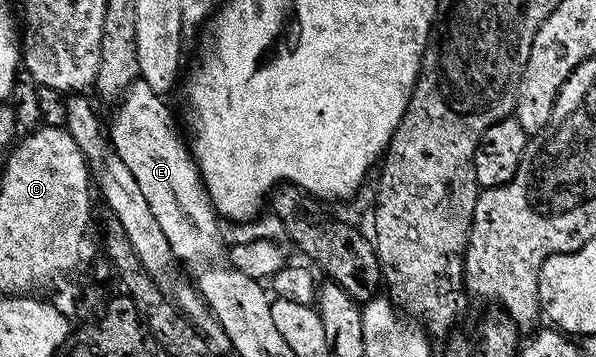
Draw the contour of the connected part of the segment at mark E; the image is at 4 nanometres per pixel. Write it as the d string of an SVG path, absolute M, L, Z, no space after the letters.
M135 80L120 97L117 109L112 113L112 126L107 126L106 133L122 163L130 167L130 175L134 175L142 195L146 195L146 203L150 203L150 211L154 211L154 219L158 219L158 227L162 227L162 235L166 235L170 243L173 258L179 262L185 261L192 269L200 269L207 261L225 256L226 242L220 234L222 221L204 189L204 182L200 180L200 170L192 160L189 146L180 142L180 137L172 126L172 113L164 100L161 94L152 90L150 83Z

